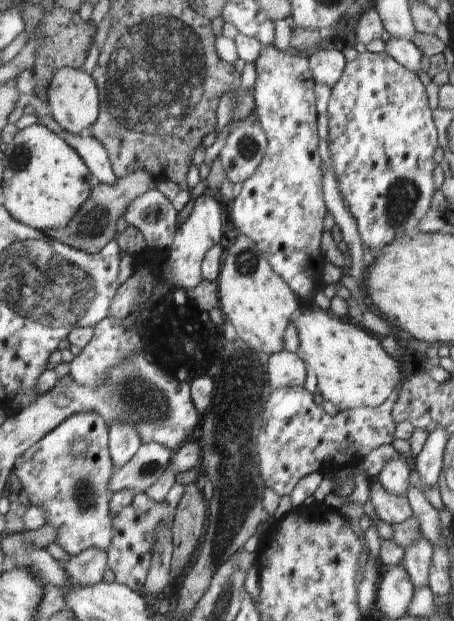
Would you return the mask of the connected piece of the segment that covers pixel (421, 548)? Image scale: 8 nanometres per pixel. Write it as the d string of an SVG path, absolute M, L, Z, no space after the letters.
M423 535L420 536L420 540L416 540L416 544L406 549L401 566L408 572L414 588L429 586L428 576L430 576L432 556L434 556L434 548Z

